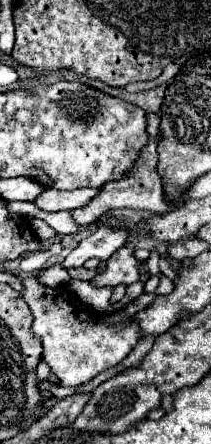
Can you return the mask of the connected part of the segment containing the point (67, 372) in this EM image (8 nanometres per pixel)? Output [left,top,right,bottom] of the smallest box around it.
[21,277,139,387]

